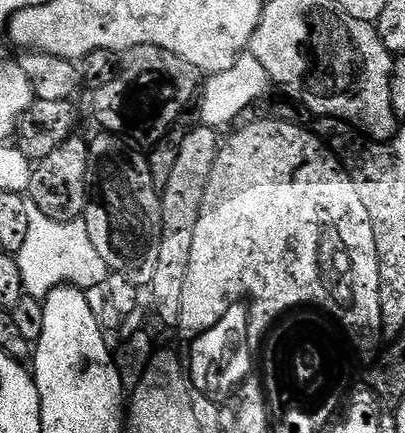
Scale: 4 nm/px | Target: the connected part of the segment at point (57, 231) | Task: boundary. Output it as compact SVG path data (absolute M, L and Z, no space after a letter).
M27 203L27 212L28 236L24 238L24 246L16 253L27 296L45 298L62 284L85 290L107 283L108 269L104 258L100 258L96 246L92 246L92 238L88 238L88 230L81 219L53 220L40 214L32 203Z

